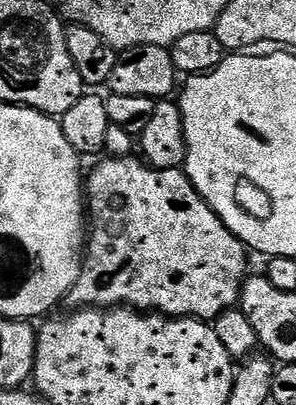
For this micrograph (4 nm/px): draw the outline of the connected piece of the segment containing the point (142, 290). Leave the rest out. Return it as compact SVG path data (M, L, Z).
M134 155L112 156L99 162L92 172L90 169L85 180L89 239L85 244L83 269L71 291L70 303L75 303L76 309L126 306L204 322L214 322L222 312L232 311L240 303L243 281L249 275L249 252L204 202L186 171L153 168Z

